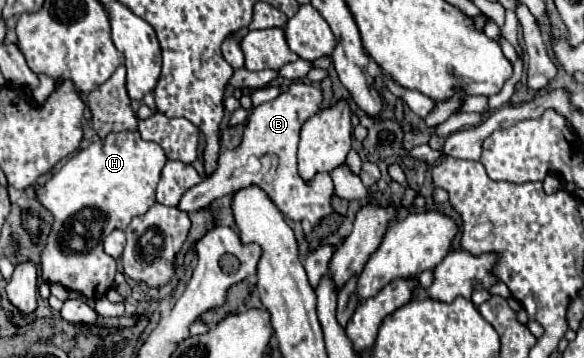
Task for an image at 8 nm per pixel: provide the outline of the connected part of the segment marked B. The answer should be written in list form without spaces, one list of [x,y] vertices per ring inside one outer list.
[[[294,81],[288,85],[286,93],[280,93],[274,101],[262,103],[252,109],[242,143],[236,149],[220,153],[218,159],[218,169],[206,177],[202,183],[186,191],[186,195],[180,199],[180,209],[182,211],[198,211],[212,203],[218,197],[232,195],[238,189],[246,189],[250,185],[260,187],[266,191],[270,201],[280,209],[280,213],[292,221],[302,221],[308,219],[310,223],[320,221],[322,217],[332,213],[332,193],[334,185],[328,173],[316,175],[310,183],[306,183],[298,175],[296,167],[296,149],[300,141],[300,127],[304,125],[306,119],[310,119],[314,113],[320,111],[322,103],[322,89],[312,85],[312,83],[302,83]]]

